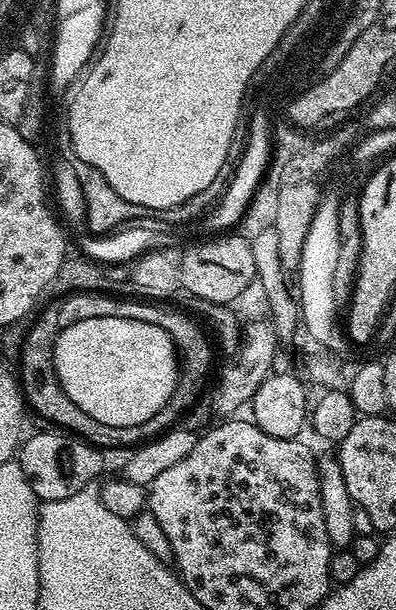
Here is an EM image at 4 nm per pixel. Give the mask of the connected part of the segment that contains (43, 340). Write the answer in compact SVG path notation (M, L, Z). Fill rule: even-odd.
M51 301L37 317L33 325L28 329L25 339L21 345L21 371L19 370L19 382L24 400L31 408L47 422L46 424L56 428L74 433L76 436L92 439L98 444L115 445L120 437L115 427L109 427L108 424L97 422L92 416L86 415L73 403L69 395L65 395L64 388L61 387L60 380L57 379L55 369L55 345L59 335L60 327L58 325L58 302Z

